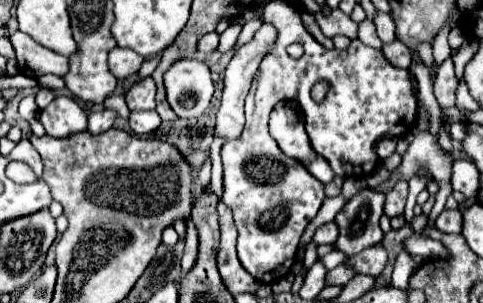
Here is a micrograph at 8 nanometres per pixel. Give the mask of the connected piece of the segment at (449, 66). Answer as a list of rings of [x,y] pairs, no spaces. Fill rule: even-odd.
[[[446,59],[438,67],[436,81],[434,81],[434,95],[436,95],[442,109],[454,107],[456,87],[458,87],[458,79],[456,79],[456,73],[454,73],[454,63],[452,63],[452,59]]]

